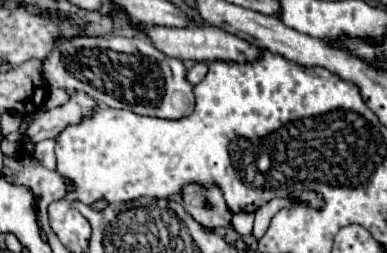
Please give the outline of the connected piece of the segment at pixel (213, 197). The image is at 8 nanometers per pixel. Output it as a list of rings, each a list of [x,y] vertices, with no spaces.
[[[187,186],[183,192],[185,208],[187,212],[205,228],[219,228],[227,226],[231,222],[231,210],[227,208],[219,188],[199,188],[199,186]]]

